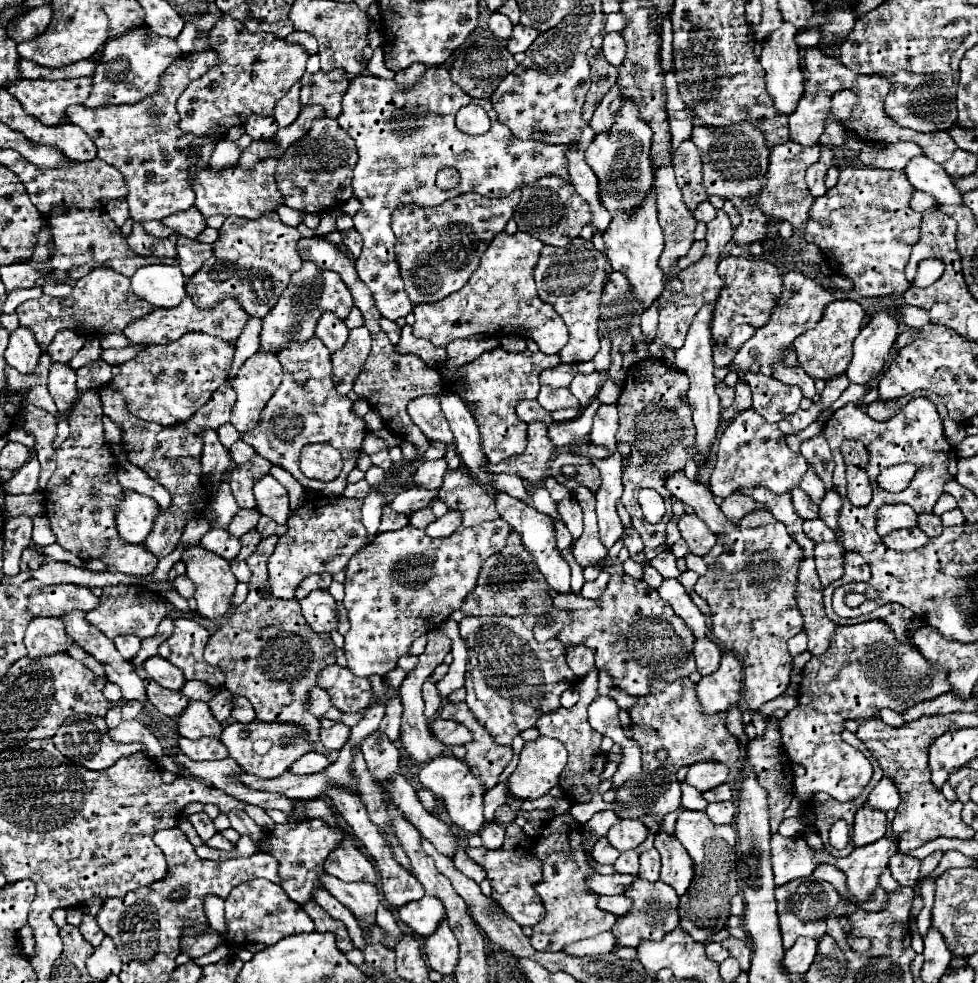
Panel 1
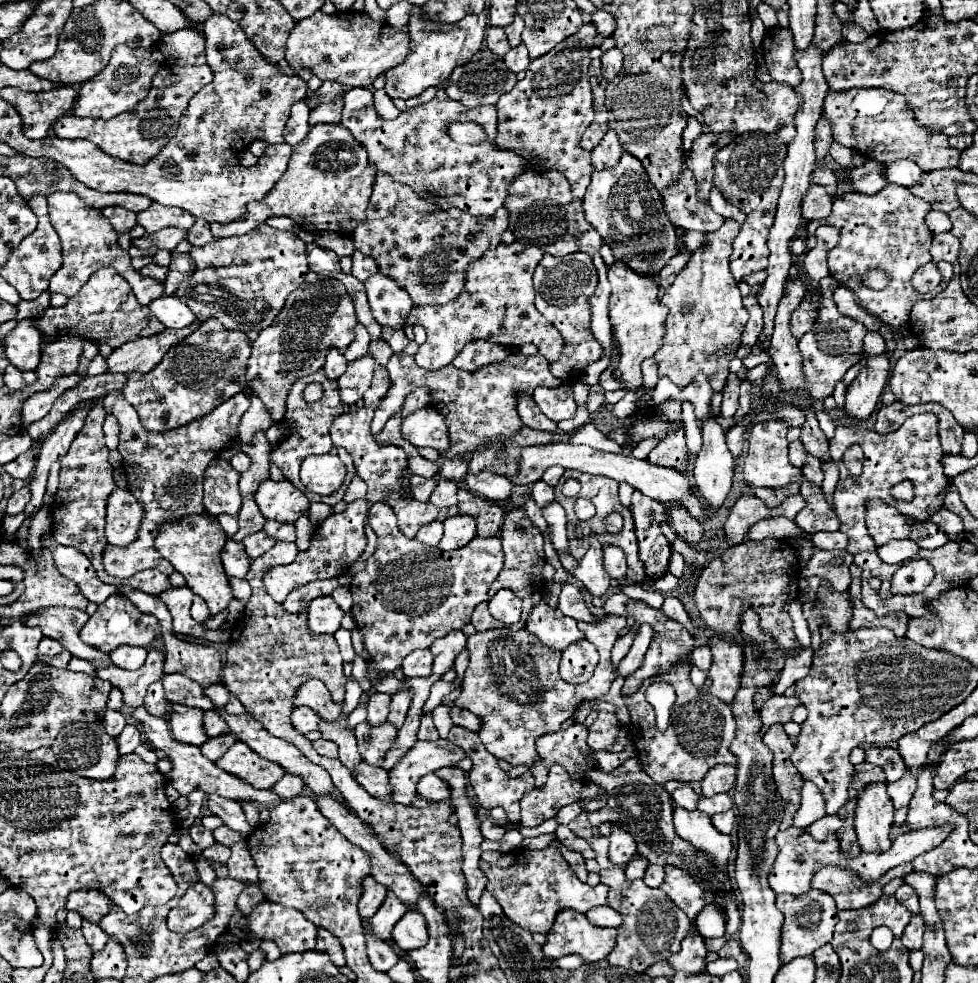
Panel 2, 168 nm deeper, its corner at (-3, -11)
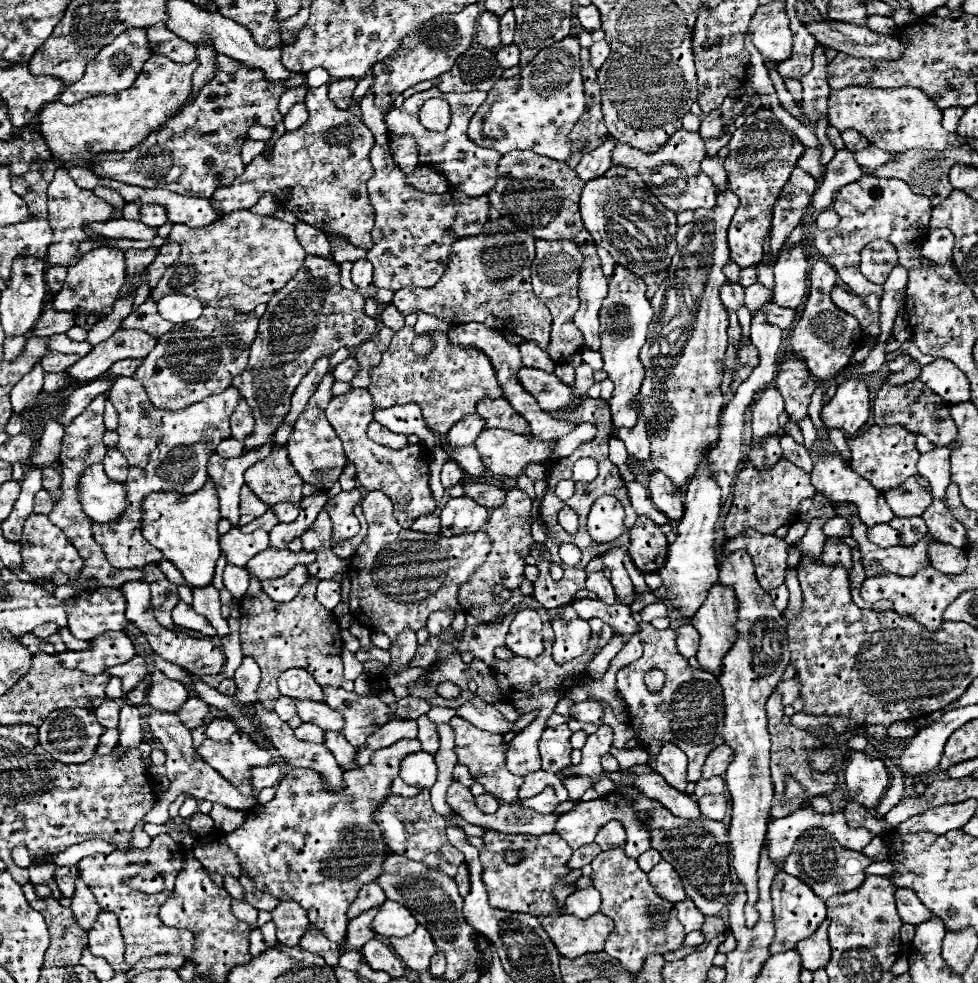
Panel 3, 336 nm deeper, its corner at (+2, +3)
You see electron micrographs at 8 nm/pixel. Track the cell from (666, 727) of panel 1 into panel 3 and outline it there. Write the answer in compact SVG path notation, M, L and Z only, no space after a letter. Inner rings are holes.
M640 623L640 641L644 643L644 655L618 671L618 691L628 705L630 727L634 729L640 745L650 753L658 755L664 743L680 747L690 761L688 781L698 781L702 765L710 751L722 741L724 729L724 697L718 679L702 669L692 669L686 657L680 657L676 649L676 631L658 631L650 623ZM648 667L658 667L666 673L666 685L660 693L648 693L644 689L644 673Z

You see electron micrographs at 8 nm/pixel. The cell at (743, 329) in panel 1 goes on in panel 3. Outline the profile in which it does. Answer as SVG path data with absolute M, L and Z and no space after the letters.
M754 283L754 285L746 287L746 299L744 299L744 305L746 305L752 313L756 313L756 311L766 303L768 297L770 297L770 291L766 291L760 283Z

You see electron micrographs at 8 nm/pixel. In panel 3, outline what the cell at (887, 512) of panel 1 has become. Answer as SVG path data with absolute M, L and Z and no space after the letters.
M828 455L828 457L820 457L814 463L812 469L812 485L824 493L824 497L828 497L828 501L834 503L842 503L842 501L850 501L858 507L860 519L866 527L874 527L878 523L890 523L894 519L894 513L890 509L890 505L884 499L884 493L880 493L876 487L872 487L870 481L866 481L864 477L860 477L858 473L854 473L840 455Z

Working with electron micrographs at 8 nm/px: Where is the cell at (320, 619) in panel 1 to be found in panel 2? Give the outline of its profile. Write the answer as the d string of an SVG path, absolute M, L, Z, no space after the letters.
M331 595L317 597L309 605L309 627L313 633L329 633L333 635L341 627L343 611L333 601Z

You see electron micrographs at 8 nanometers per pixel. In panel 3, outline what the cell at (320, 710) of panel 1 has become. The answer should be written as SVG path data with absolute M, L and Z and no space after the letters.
M278 697L276 705L274 705L274 711L280 715L282 721L290 721L294 715L296 715L296 701L292 697Z

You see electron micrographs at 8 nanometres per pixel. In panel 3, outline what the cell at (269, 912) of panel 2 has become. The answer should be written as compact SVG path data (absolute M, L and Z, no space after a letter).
M280 901L272 911L272 921L276 925L278 943L282 945L296 945L310 925L304 909L296 901Z

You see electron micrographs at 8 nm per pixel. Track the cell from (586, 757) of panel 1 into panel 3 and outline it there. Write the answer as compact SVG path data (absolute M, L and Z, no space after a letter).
M560 725L560 727L546 727L538 747L540 747L540 755L542 755L542 769L544 771L560 771L566 765L570 765L570 753L572 753L572 745L570 745L570 735L572 731L568 729L568 725Z

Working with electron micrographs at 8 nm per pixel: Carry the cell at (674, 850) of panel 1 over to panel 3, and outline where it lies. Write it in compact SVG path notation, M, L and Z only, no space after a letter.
M662 859L662 861L648 873L648 877L650 877L652 885L656 887L656 891L658 891L664 899L678 903L678 901L684 901L684 899L688 897L686 891L684 891L684 885L682 885L680 875L672 869L672 865L670 865L668 861Z

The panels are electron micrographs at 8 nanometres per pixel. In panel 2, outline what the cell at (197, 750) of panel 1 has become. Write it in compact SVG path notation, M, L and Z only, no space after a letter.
M225 733L225 735L217 737L217 739L205 741L205 743L201 745L201 751L203 751L203 755L205 755L207 759L217 761L217 759L219 759L235 741L237 741L237 739L235 739L231 733Z

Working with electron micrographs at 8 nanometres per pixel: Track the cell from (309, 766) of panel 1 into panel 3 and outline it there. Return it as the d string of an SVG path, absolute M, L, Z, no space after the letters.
M268 765L268 767L260 767L260 769L254 769L254 777L252 777L252 787L256 791L264 789L264 787L274 787L278 781L282 779L282 773L280 773L280 765Z

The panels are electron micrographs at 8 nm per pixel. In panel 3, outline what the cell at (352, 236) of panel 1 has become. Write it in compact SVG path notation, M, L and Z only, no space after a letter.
M366 259L354 261L352 281L356 283L356 287L366 289L366 291L372 291L372 285L374 285L374 281L372 281L372 265Z

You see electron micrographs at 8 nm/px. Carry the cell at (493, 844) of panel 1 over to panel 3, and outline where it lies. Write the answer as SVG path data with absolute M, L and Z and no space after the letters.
M484 793L484 795L476 797L476 805L478 805L478 809L480 809L482 813L488 813L488 815L490 815L490 813L496 813L496 809L500 807L500 801L496 801L496 797Z

